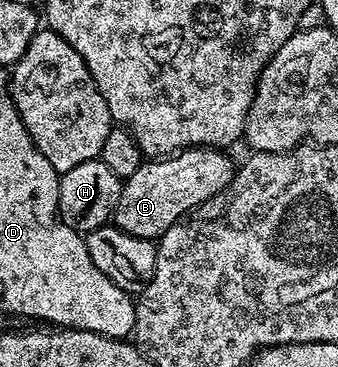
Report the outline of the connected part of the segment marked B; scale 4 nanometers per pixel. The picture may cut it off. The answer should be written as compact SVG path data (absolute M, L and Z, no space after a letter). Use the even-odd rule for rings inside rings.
M189 147L187 151L141 162L128 179L116 206L115 226L143 239L159 240L178 220L185 218L210 197L223 195L232 183L234 162L214 147Z

